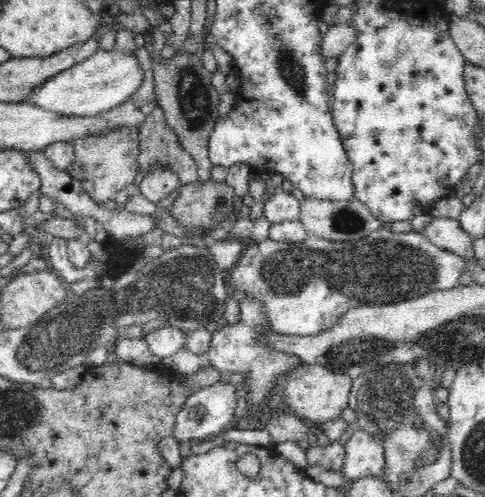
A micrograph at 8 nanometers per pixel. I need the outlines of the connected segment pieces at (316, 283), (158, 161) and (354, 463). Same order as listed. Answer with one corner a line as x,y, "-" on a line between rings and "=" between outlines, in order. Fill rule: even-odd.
382,228
357,241
334,242
314,235
308,235
303,241
293,243
286,241
278,242
270,238
257,241
256,244
250,244
248,246
246,252
242,254
242,258
230,270
230,288
237,288
237,290
243,291
248,298
256,297
256,299
264,301
264,305
268,309
268,319
272,321
272,329
274,329
274,332
278,334
314,336
332,330
332,326
336,322
340,322
344,318
344,315
348,314
352,308
362,308
368,305
396,304
397,302
412,300
415,296
421,297
430,294
430,292
450,290
459,284
458,278
460,278
464,270
466,270
465,262
459,256
455,256
455,254
432,244
424,235
412,231
409,233
390,232
390,230
=
162,108
154,110
138,130
138,168
146,176
152,168
169,168
178,177
180,186
199,182
198,164
180,145
178,135
167,123
=
357,428
344,444
346,464
343,476
350,480
365,476
378,477
385,467
385,448
382,436
376,436
362,428

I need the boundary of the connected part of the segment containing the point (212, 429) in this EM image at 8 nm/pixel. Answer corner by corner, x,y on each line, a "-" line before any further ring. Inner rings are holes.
222,379
212,386
202,388
200,392
192,394
184,402
182,410
176,416
173,437
180,444
193,444
210,440
223,430
234,424
234,409
236,408
235,385

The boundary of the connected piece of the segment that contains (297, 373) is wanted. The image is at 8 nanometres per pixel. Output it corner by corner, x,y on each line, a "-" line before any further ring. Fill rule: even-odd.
304,364
302,368
292,370
288,378
284,378
278,394
286,405
295,411
299,419
305,420
312,426
321,427
323,423
340,418
342,412
348,410
352,384
354,384
354,378
348,373
332,372
316,364

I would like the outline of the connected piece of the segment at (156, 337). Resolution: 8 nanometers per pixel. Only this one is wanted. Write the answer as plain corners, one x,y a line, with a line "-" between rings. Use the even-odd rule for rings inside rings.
166,326
150,330
143,336
149,349
160,359
166,359
188,346
189,334
184,334
182,329

